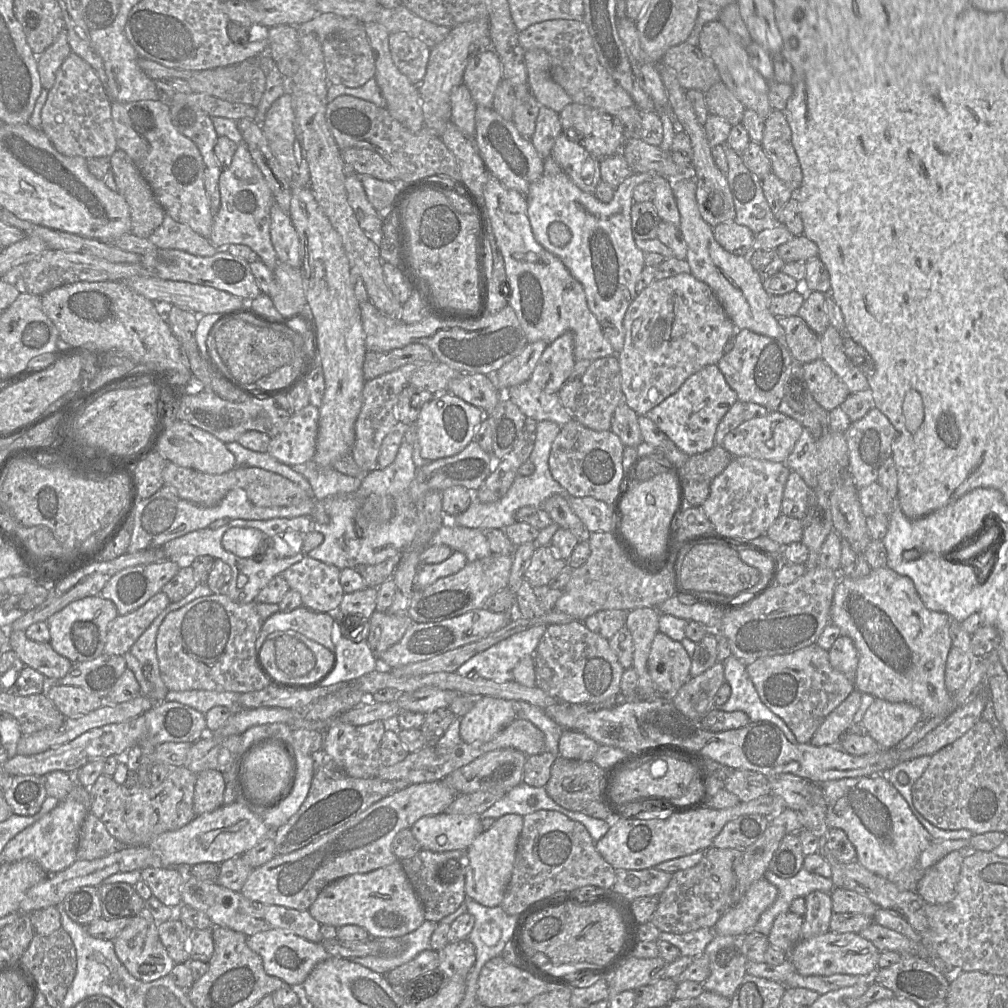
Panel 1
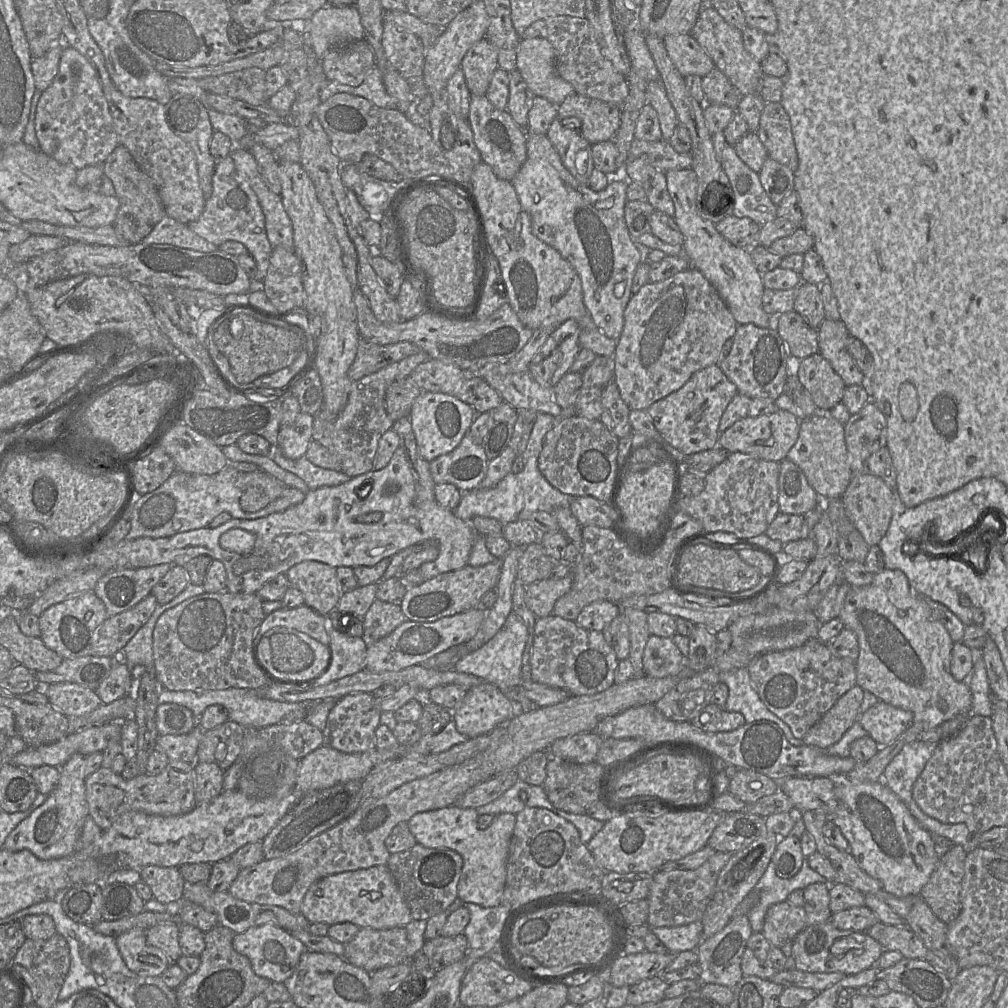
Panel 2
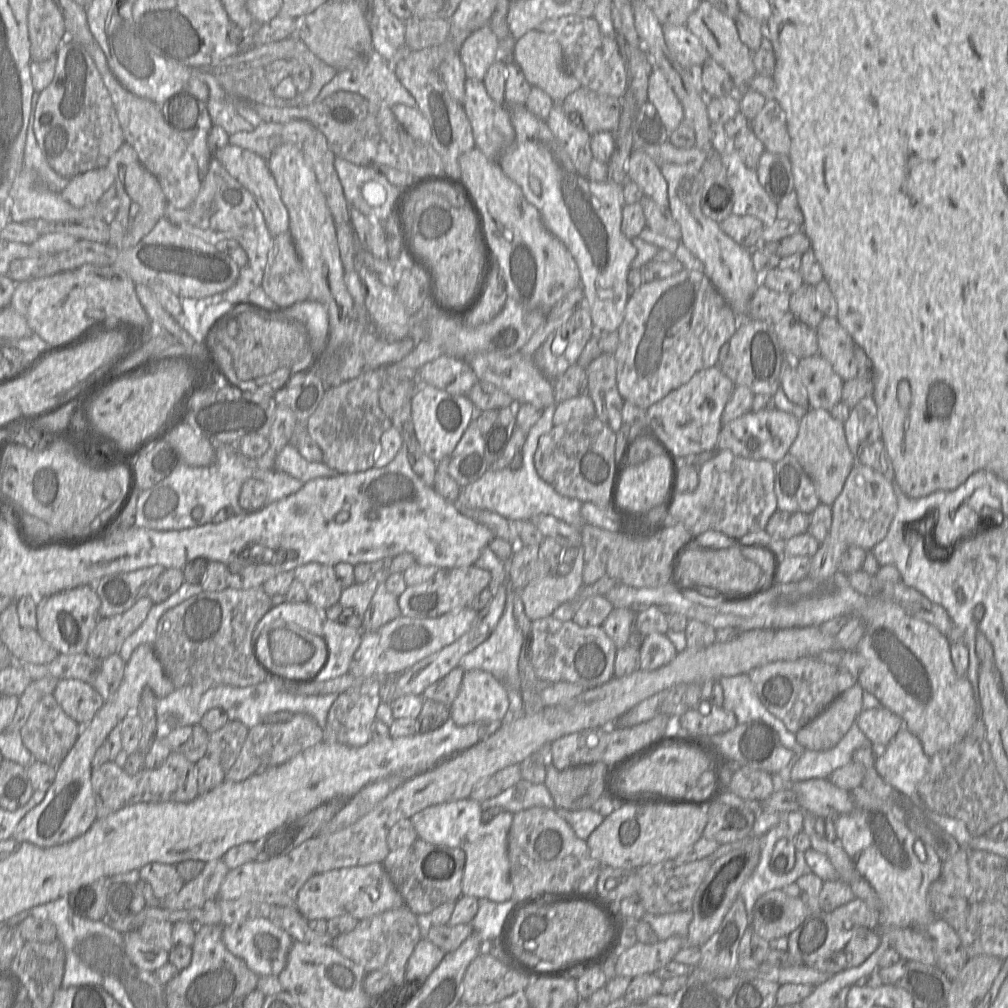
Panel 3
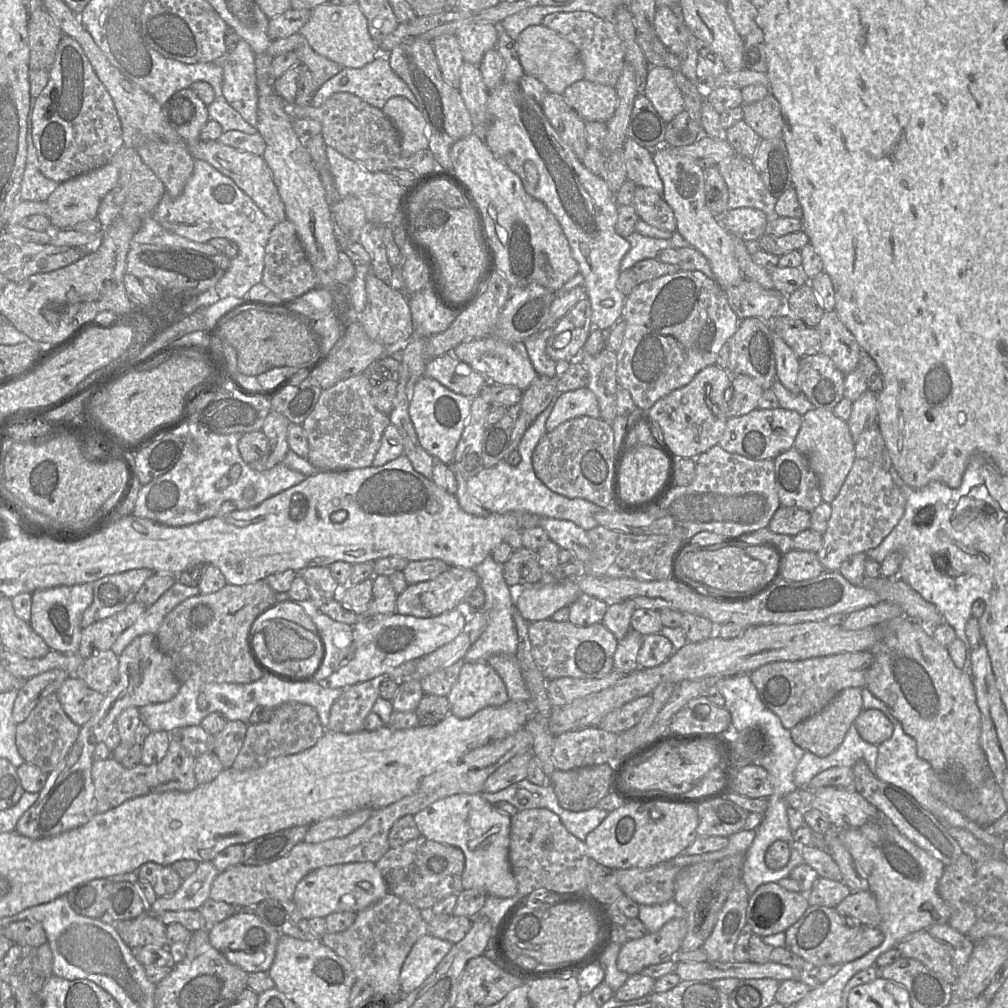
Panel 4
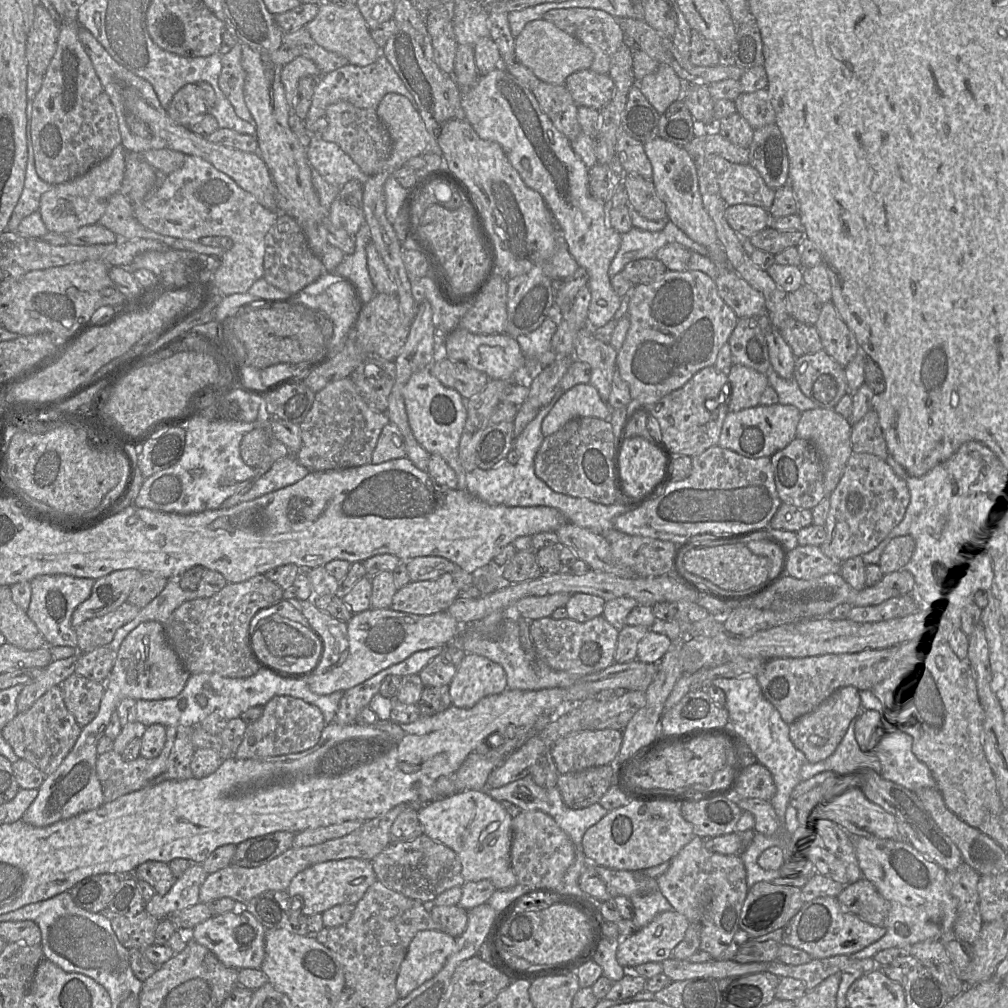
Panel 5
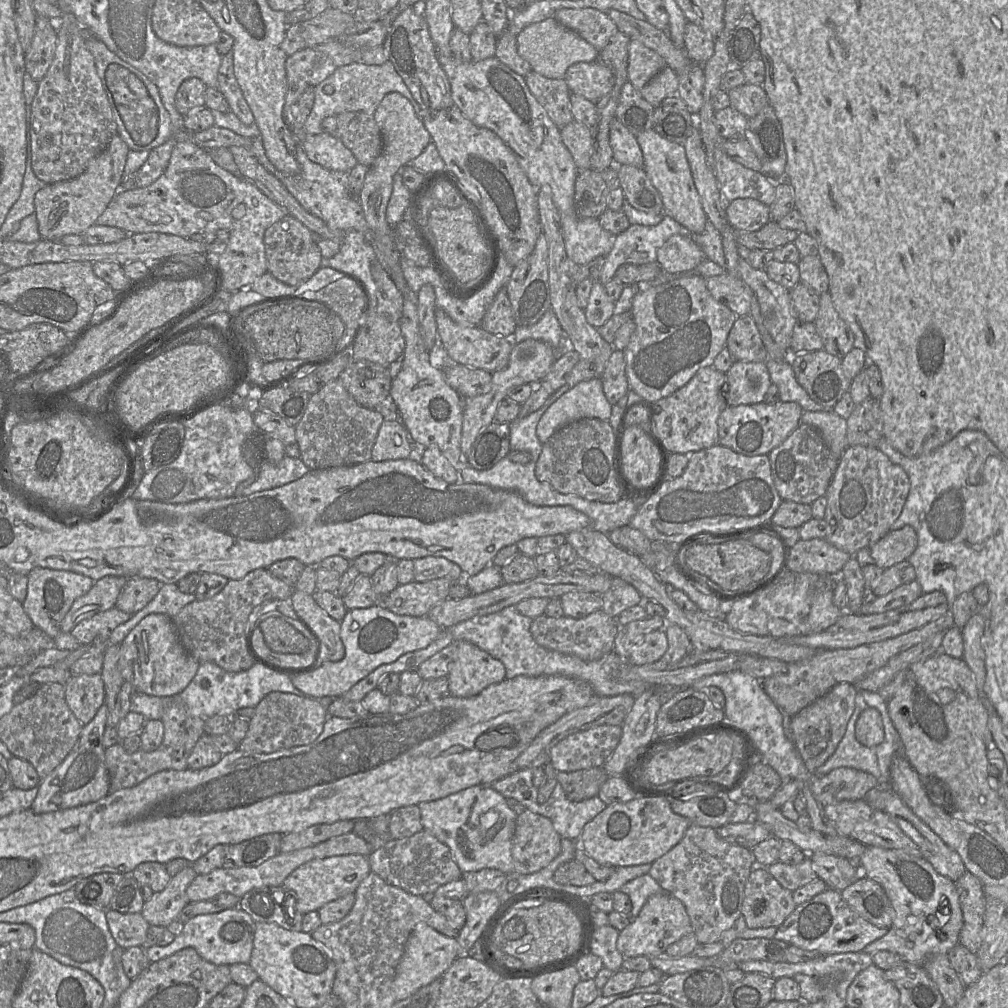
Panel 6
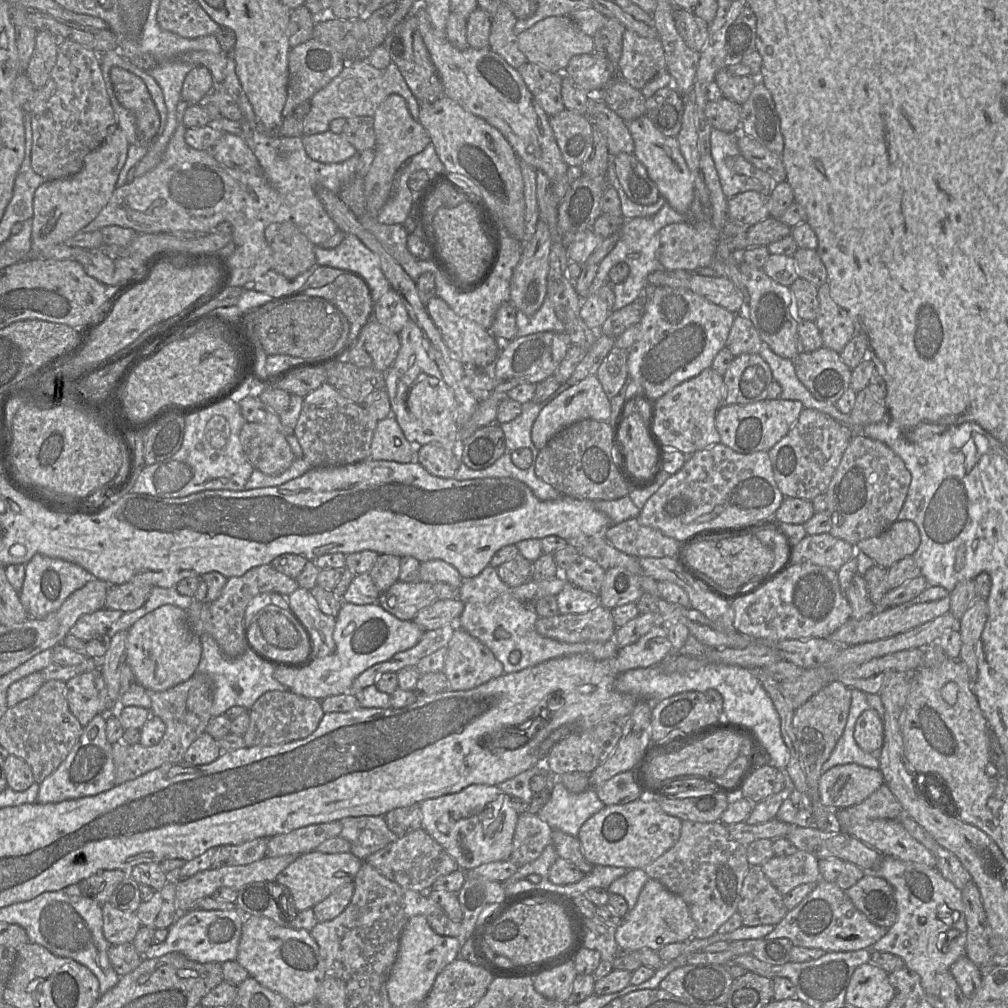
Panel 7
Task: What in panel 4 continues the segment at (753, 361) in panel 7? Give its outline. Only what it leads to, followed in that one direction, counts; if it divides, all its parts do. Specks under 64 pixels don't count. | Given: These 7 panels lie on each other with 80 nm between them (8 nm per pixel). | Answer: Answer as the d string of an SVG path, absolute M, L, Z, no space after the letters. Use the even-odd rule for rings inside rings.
M732 375L732 399L727 412L727 420L757 409L763 392L764 389L750 376Z

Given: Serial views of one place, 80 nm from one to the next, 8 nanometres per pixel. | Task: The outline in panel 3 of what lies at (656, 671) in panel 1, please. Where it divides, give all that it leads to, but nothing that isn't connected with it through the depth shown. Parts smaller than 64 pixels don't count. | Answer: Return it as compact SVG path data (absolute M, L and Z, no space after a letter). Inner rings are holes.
M660 633L644 637L639 654L639 668L644 671L656 670L670 663L678 654L672 641Z

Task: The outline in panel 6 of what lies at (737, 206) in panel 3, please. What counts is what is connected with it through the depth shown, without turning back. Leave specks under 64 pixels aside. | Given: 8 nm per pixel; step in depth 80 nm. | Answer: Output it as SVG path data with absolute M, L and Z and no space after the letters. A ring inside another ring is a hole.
M718 146L714 150L714 172L726 203L751 198L769 206L775 199L776 181L734 161Z

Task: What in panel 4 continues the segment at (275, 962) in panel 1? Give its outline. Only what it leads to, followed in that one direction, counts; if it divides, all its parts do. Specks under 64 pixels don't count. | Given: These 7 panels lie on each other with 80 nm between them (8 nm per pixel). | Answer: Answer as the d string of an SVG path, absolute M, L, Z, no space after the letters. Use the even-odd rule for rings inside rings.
M237 909L222 922L209 927L209 941L227 960L247 973L268 972L281 934L261 921L251 909Z

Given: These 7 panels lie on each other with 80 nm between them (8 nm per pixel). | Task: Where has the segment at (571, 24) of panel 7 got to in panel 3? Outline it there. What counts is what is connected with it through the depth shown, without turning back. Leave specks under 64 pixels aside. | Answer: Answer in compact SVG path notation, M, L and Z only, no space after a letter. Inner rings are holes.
M537 29L529 30L516 40L513 58L522 69L527 82L541 88L555 103L562 104L569 94L581 87L580 82L566 70L561 46L552 35Z

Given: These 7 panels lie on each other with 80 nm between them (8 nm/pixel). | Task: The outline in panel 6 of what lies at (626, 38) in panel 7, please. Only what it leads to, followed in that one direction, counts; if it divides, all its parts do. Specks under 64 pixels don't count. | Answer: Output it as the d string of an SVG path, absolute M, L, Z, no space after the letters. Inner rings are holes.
M631 39L628 46L628 81L638 90L643 88L665 66L664 58L641 41Z

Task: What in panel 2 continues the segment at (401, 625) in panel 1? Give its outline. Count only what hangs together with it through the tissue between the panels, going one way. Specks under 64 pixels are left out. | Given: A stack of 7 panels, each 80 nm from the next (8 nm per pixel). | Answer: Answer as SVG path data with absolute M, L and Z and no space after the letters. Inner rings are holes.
M376 598L363 617L362 639L369 646L389 635L406 620L399 603Z

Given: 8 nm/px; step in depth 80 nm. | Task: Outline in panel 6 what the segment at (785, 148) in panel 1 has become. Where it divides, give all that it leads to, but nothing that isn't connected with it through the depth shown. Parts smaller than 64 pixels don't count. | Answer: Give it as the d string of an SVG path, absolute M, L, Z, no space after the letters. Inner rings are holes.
M745 83L727 92L731 102L730 106L744 114L747 118L756 116L769 104L768 95L762 84Z

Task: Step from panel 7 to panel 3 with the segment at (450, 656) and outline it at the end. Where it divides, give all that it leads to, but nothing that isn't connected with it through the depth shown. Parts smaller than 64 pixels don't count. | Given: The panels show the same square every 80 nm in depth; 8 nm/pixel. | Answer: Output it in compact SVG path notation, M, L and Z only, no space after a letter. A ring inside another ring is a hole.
M482 670L464 672L450 718L458 726L471 723L502 724L509 708L505 685Z

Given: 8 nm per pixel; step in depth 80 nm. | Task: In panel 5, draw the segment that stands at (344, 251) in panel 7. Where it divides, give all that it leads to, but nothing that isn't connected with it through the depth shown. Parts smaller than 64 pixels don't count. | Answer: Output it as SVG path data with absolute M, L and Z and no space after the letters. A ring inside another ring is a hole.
M365 222L354 235L354 239L354 253L345 255L334 272L340 276L344 276L354 286L358 293L360 307L363 310L365 305L376 294L367 267L366 246L371 240L370 230Z

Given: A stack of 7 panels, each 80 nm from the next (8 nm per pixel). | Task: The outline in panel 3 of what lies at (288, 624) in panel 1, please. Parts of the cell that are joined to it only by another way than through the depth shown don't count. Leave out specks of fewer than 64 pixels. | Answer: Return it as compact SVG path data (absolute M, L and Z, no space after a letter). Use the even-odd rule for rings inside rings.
M285 601L275 607L271 607L260 620L253 635L256 642L262 630L275 620L293 622L301 628L324 638L322 612L318 611L309 602L291 603Z

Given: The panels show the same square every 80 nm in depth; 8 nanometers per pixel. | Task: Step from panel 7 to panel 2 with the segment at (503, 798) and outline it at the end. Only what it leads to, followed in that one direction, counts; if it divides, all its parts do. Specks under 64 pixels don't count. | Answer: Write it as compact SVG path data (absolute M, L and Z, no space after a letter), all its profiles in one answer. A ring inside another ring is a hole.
M453 805L416 814L408 821L408 825L417 843L427 848L448 848L462 856L464 863L458 883L460 900L485 908L497 907L502 904L509 845L516 816L510 813L495 816L492 824L485 830L478 828L478 817L474 808L460 808Z

